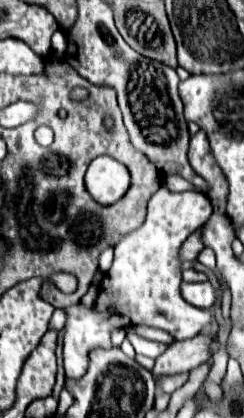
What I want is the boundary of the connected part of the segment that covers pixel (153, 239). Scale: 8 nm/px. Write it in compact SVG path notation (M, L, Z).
M164 186L150 198L148 202L148 216L144 226L140 226L136 232L124 236L114 246L114 262L112 268L106 272L102 284L100 284L100 294L96 304L86 310L84 306L68 306L66 314L66 326L64 326L64 370L68 378L80 378L86 368L88 368L88 352L94 348L110 348L110 332L116 326L126 326L126 324L144 324L144 326L154 326L170 332L174 340L184 340L192 338L198 332L202 332L208 324L214 320L212 310L202 310L194 308L192 304L184 302L180 294L180 284L178 284L178 272L180 272L180 260L178 260L178 248L182 242L208 220L212 214L212 202L202 194L202 192L170 192Z

